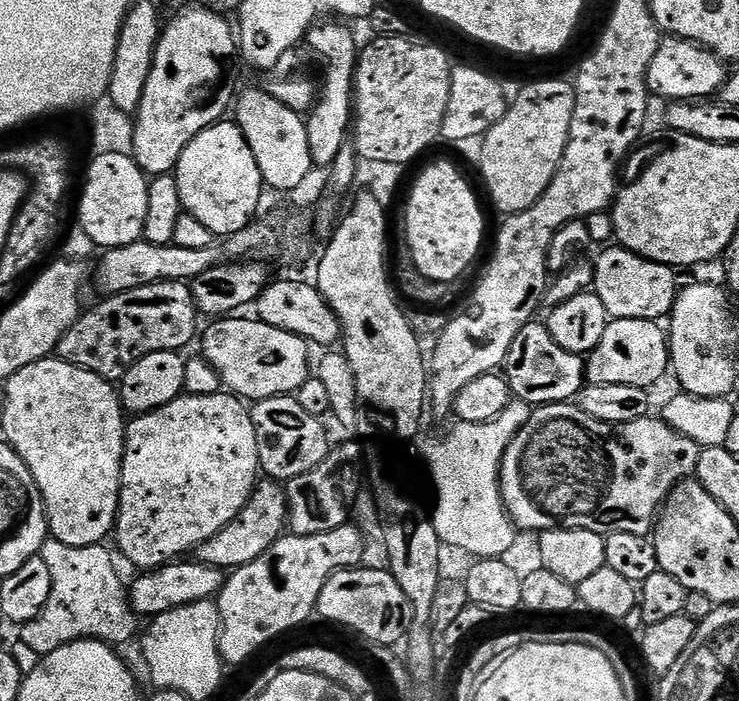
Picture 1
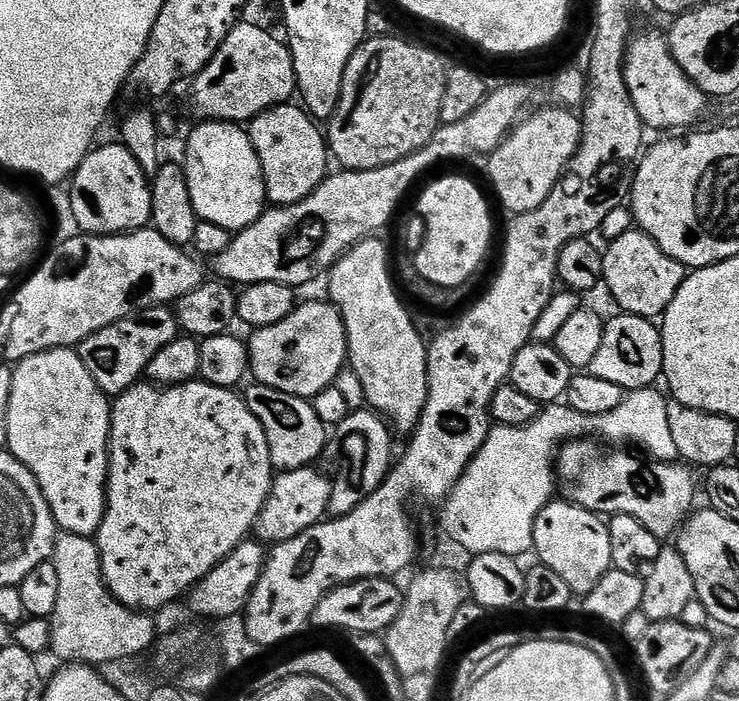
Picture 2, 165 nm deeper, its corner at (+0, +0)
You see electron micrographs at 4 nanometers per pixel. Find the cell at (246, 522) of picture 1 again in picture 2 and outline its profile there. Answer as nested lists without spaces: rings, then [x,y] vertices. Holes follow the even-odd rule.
[[[309,466],[293,472],[280,472],[273,479],[270,494],[256,519],[255,539],[268,546],[285,544],[290,538],[298,538],[328,516],[332,482],[323,471],[320,473],[318,469],[319,467]]]

